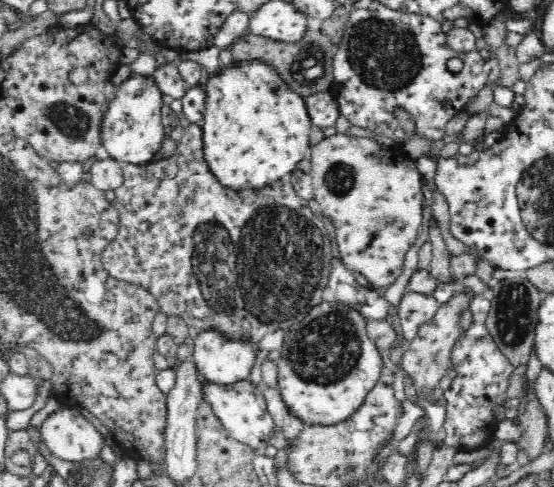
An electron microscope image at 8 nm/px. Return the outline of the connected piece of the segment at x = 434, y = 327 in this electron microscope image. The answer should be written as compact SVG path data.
M466 290L455 294L446 304L439 306L435 316L417 328L415 338L407 343L407 348L401 354L399 366L409 376L411 386L415 386L425 397L430 397L434 387L438 386L439 380L447 375L449 368L452 368L451 348L462 335L459 329L459 314L463 310L469 310L471 298L473 293Z

